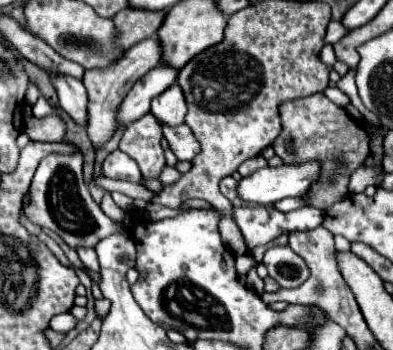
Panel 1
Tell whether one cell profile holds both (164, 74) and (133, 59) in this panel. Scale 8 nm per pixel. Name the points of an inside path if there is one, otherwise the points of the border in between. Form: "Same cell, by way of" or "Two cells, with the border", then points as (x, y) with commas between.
Two cells, with the border (121, 125), (118, 120), (118, 112), (124, 98), (139, 79), (142, 79), (151, 69), (159, 66), (162, 62)

